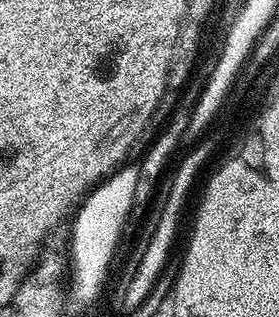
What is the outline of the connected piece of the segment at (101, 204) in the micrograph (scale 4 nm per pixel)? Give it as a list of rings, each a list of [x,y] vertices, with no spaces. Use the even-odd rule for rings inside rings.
[[[121,166],[105,181],[99,182],[83,198],[72,219],[68,249],[70,252],[70,293],[78,295],[82,301],[99,300],[98,285],[104,277],[104,269],[116,239],[116,233],[124,233],[125,227],[133,214],[136,185],[140,170],[137,166]],[[126,223],[126,225],[125,225]]]

